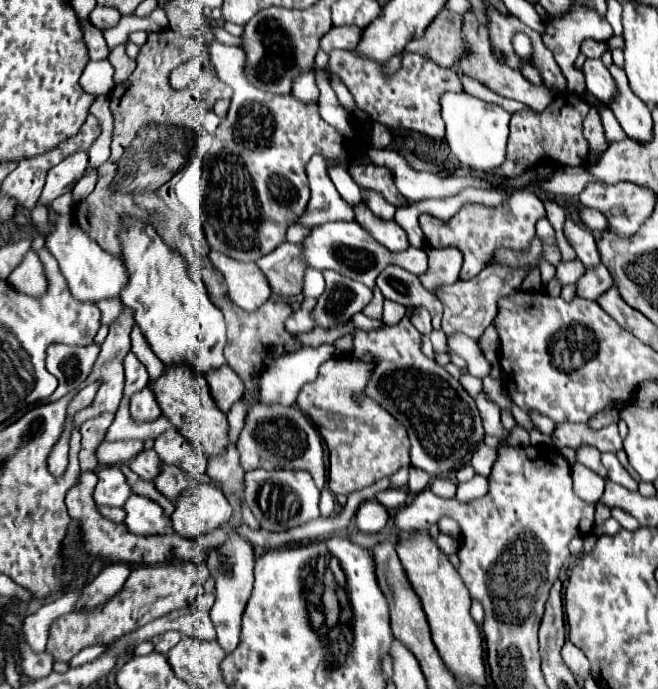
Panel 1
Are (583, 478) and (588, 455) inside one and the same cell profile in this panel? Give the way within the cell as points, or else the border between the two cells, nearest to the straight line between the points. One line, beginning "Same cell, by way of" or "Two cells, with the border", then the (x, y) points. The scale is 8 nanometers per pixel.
Two cells, with the border (576, 462), (583, 464), (588, 468), (591, 468), (591, 471), (597, 472), (597, 475), (603, 476), (605, 479), (607, 479)

